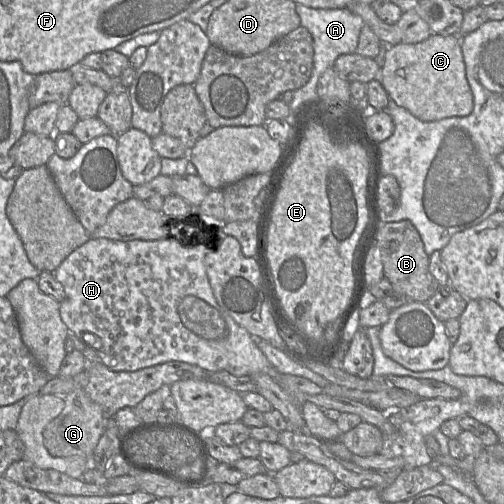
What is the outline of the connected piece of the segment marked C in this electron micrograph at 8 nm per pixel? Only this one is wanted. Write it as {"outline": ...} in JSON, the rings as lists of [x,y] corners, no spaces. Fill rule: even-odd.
{"outline":[[[431,34],[419,43],[390,46],[381,67],[381,84],[398,106],[422,121],[465,117],[474,107],[459,35]]]}

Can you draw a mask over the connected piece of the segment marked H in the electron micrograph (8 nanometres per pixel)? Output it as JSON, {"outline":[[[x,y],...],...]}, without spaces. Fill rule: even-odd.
{"outline":[[[191,224],[184,227],[176,227],[175,229],[176,231],[171,229],[170,237],[160,240],[118,241],[107,238],[90,238],[83,245],[76,248],[53,272],[55,279],[60,282],[64,288],[64,299],[59,302],[59,312],[62,321],[70,331],[70,334],[75,334],[82,342],[84,334],[93,333],[96,335],[99,338],[99,342],[93,338],[89,338],[89,346],[87,344],[86,346],[97,354],[99,362],[113,371],[136,371],[169,361],[180,361],[197,365],[209,371],[227,371],[234,376],[264,373],[271,378],[277,378],[279,374],[278,371],[258,348],[251,334],[244,327],[237,324],[217,303],[204,265],[204,257],[208,253],[208,247],[203,245],[203,243],[194,247],[188,246],[194,243],[201,243],[201,238],[204,236],[206,238],[206,235],[201,233],[200,230],[193,230]]]}

